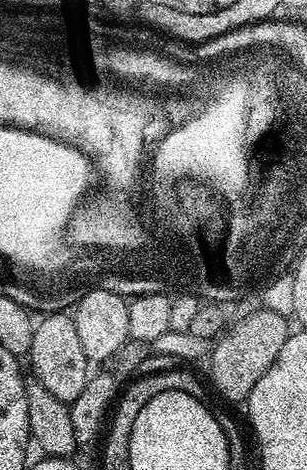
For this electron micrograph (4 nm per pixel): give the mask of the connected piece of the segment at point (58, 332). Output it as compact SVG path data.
M49 313L43 319L42 323L40 320L34 326L27 356L27 362L33 366L32 378L43 384L54 397L59 397L59 401L72 405L91 377L90 361L83 353L83 344L79 341L72 314Z

